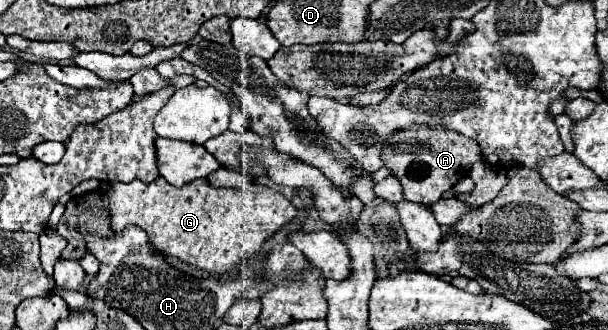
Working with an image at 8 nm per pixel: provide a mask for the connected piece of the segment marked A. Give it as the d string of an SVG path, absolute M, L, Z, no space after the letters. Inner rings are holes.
M406 128L400 130L392 136L388 136L388 146L384 148L384 166L392 170L392 174L402 182L404 186L404 198L412 202L422 202L422 204L434 204L440 200L440 196L450 190L456 182L460 182L472 168L474 162L482 158L480 146L474 140L468 140L466 136L460 136L452 130L446 128Z

